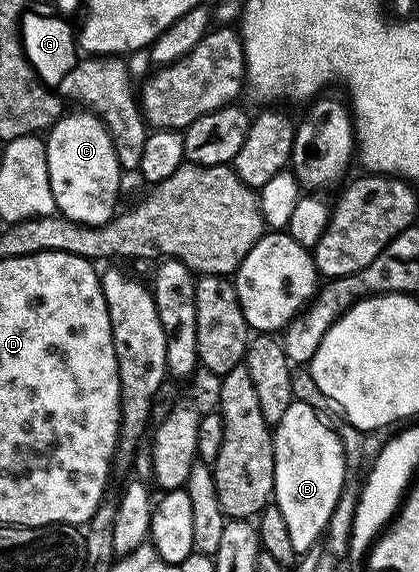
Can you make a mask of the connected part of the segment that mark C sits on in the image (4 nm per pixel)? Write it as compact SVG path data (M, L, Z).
M67 112L45 134L52 198L61 216L81 225L109 226L116 217L114 208L118 205L118 188L122 185L124 172L117 161L116 147L105 123L94 112L81 112Z

